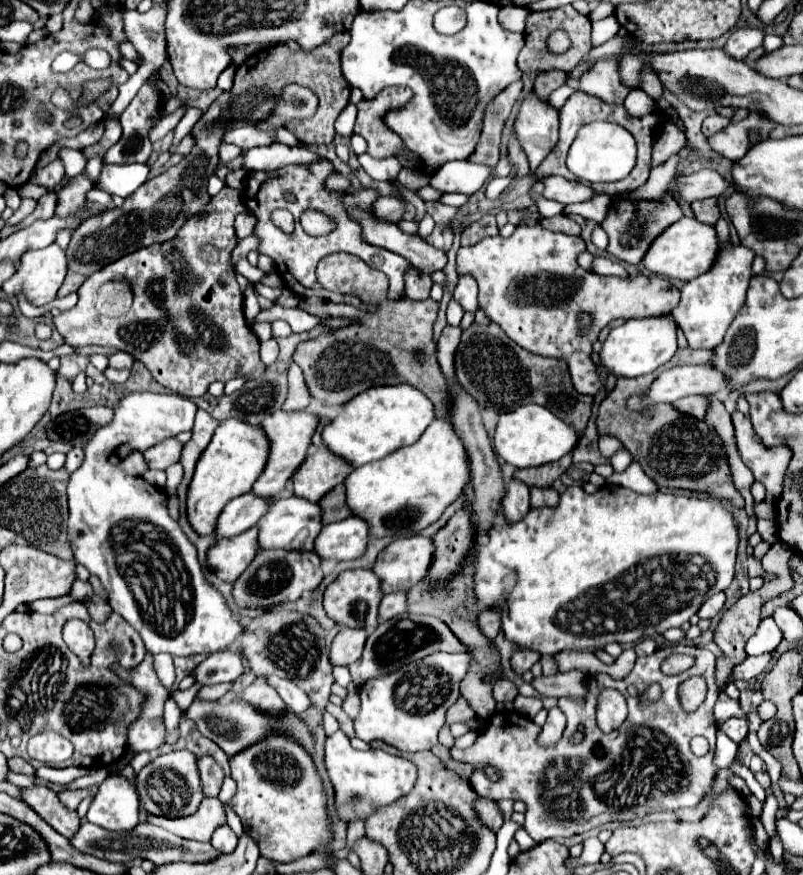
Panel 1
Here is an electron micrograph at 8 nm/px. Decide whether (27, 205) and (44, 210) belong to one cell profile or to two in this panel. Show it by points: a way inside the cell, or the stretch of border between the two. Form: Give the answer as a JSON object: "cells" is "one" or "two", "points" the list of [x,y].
{"cells":"two","points":[[17,226],[18,224],[21,224],[27,217],[29,217],[31,213],[33,213],[35,207],[37,206],[38,200]]}

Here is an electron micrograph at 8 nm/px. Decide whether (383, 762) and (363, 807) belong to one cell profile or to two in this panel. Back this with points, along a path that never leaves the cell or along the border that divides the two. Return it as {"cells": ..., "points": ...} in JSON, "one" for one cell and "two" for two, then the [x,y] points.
{"cells":"one","points":[[375,785]]}

